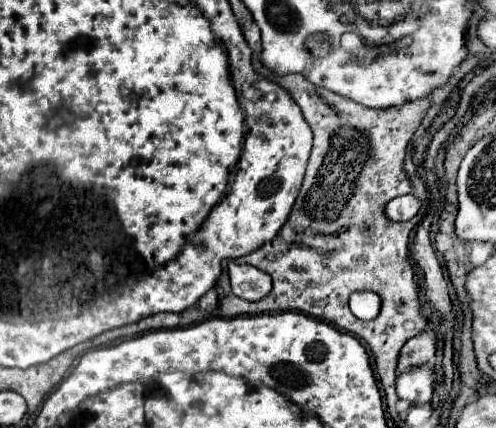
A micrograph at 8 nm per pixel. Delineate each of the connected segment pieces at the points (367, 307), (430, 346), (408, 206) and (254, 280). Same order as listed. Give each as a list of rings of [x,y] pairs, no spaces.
[[[354,292],[350,296],[350,310],[360,320],[372,320],[380,312],[380,298],[374,292]]]
[[[426,328],[426,330],[422,332],[422,336],[412,338],[412,340],[400,350],[396,374],[400,376],[400,374],[404,374],[404,372],[410,370],[410,368],[428,364],[428,362],[434,358],[434,352],[436,352],[436,336],[434,336],[434,332],[432,332],[430,328]]]
[[[406,194],[406,196],[398,196],[398,198],[390,200],[386,204],[384,214],[390,222],[402,222],[402,220],[410,220],[418,210],[420,210],[420,202],[414,196]]]
[[[230,262],[228,272],[232,292],[242,300],[256,302],[268,296],[268,292],[272,290],[272,278],[262,270],[256,270],[254,266],[240,266]]]

